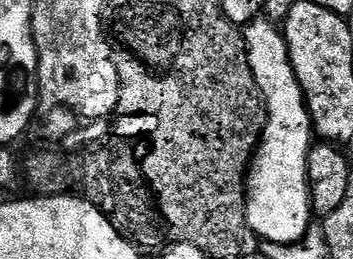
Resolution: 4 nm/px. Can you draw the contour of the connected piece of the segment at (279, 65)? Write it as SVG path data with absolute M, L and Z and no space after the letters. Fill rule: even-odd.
M260 17L245 27L247 56L255 74L259 92L263 94L267 108L267 124L256 147L251 166L247 173L247 226L252 236L260 235L263 243L301 243L307 236L307 228L312 226L311 190L307 180L307 155L313 146L311 114L303 99L303 90L293 73L291 54L287 40L276 24Z

